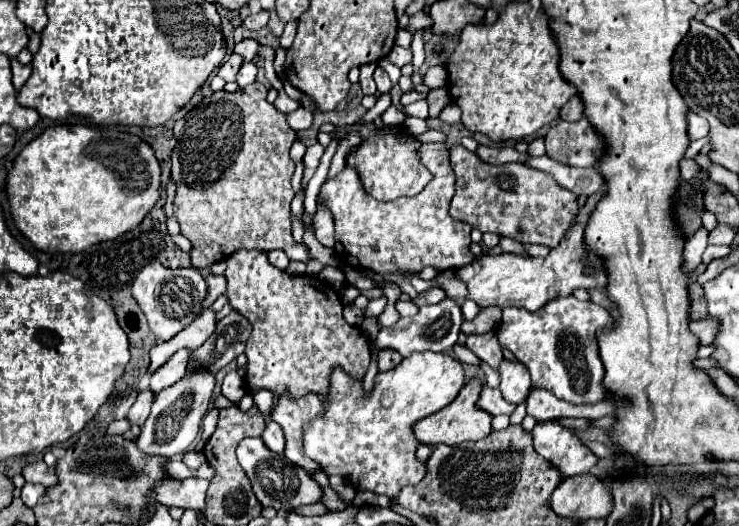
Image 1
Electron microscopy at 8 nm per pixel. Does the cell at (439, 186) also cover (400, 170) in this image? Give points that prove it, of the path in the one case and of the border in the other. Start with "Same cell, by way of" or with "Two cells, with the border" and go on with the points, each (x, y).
Two cells, with the border (397, 199), (420, 194), (424, 187), (433, 179), (432, 173), (424, 167), (424, 164), (417, 156), (419, 148)

